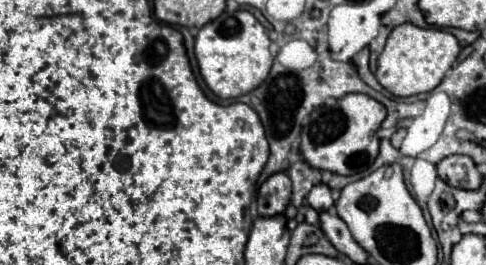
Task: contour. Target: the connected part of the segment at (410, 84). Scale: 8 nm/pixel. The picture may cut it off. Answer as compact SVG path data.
M413 24L395 26L387 38L387 44L377 60L375 78L393 96L415 96L437 88L445 72L459 56L459 42L451 32L439 28L419 28Z

